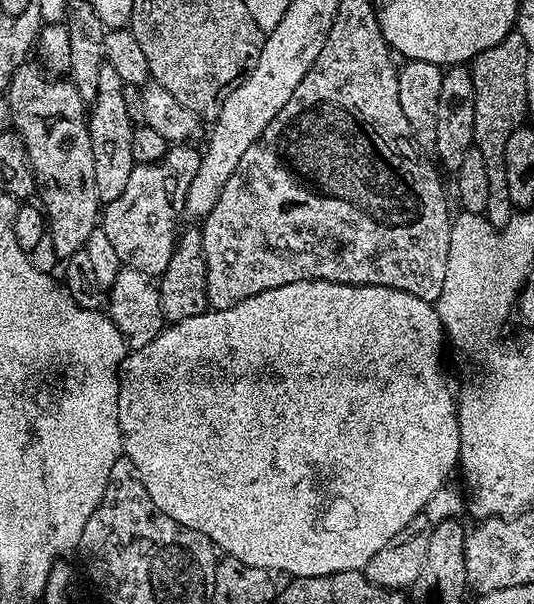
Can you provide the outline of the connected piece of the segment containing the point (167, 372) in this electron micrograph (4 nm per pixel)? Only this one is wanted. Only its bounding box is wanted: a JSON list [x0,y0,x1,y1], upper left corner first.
[117,282,459,578]

